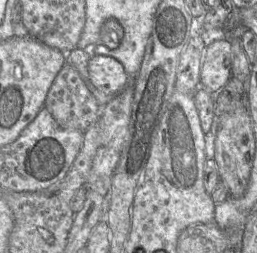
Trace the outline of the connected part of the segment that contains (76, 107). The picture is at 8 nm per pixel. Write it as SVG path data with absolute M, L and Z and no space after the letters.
M68 63L55 77L45 107L61 128L82 132L98 124L102 109L79 72Z

